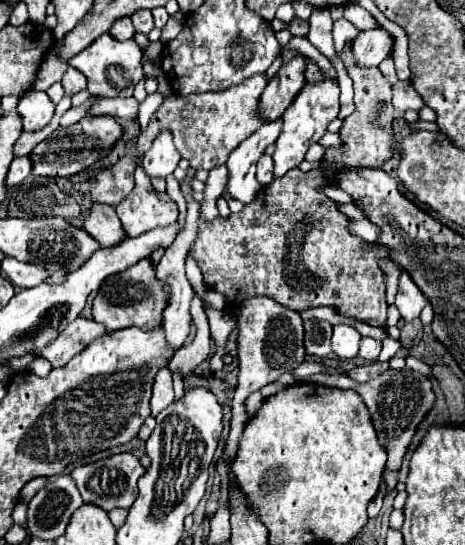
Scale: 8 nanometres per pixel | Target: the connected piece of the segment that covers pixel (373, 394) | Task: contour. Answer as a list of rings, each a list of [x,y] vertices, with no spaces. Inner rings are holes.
[[[386,370],[384,374],[380,374],[374,380],[368,380],[366,384],[358,384],[354,380],[350,380],[346,374],[316,374],[316,376],[308,376],[308,378],[296,378],[290,372],[282,374],[276,382],[272,382],[270,386],[262,388],[260,392],[264,394],[264,398],[278,394],[280,390],[284,390],[284,386],[294,386],[294,384],[304,384],[304,382],[312,382],[312,384],[324,384],[324,386],[338,386],[338,388],[354,388],[360,392],[360,396],[364,398],[376,432],[378,432],[378,440],[386,446],[388,450],[388,470],[398,470],[400,462],[416,434],[416,428],[420,426],[420,422],[426,418],[426,414],[430,412],[430,408],[434,406],[434,392],[432,392],[432,382],[422,376],[420,372],[414,370]]]

